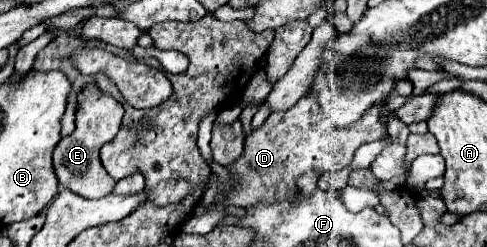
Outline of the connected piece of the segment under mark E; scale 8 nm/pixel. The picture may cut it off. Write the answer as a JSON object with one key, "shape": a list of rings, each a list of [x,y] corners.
{"shape":[[[88,85],[78,95],[76,129],[74,129],[74,133],[62,137],[52,153],[52,165],[54,165],[56,177],[62,187],[66,187],[86,199],[100,199],[112,191],[116,181],[102,167],[98,149],[118,133],[122,115],[124,115],[122,105],[116,99],[112,99],[110,95],[100,93],[100,89],[96,85]]]}

